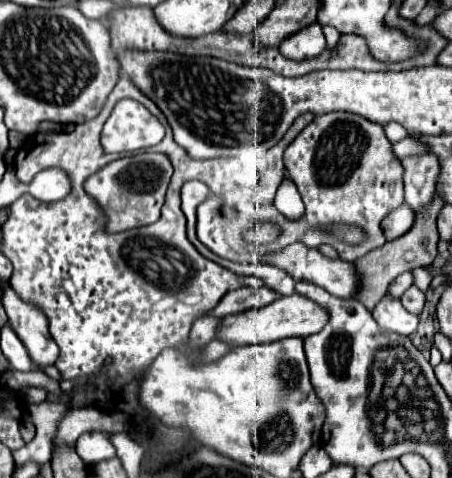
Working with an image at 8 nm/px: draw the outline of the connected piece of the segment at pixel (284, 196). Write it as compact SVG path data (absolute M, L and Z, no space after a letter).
M288 176L282 180L282 184L278 186L276 198L274 198L274 206L286 216L286 218L300 218L304 214L304 204L300 198L300 192L294 184L294 180L290 180Z

